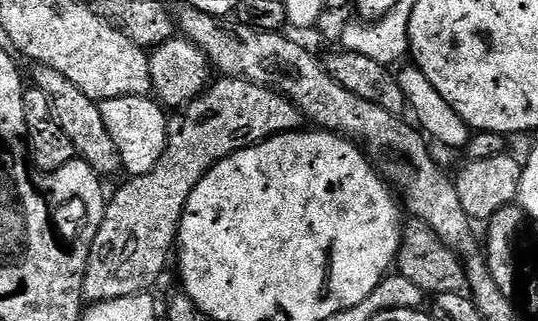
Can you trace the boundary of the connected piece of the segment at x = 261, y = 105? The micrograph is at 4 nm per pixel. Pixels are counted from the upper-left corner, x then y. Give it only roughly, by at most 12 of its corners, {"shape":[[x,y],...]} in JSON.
{"shape":[[215,79],[109,197],[82,294],[150,292],[224,158],[299,131],[288,97]]}

